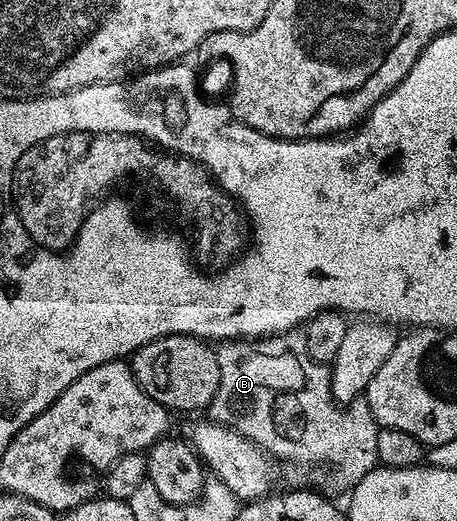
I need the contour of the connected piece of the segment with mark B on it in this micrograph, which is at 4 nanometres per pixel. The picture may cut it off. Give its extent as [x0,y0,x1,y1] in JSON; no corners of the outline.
[209,339,380,486]

